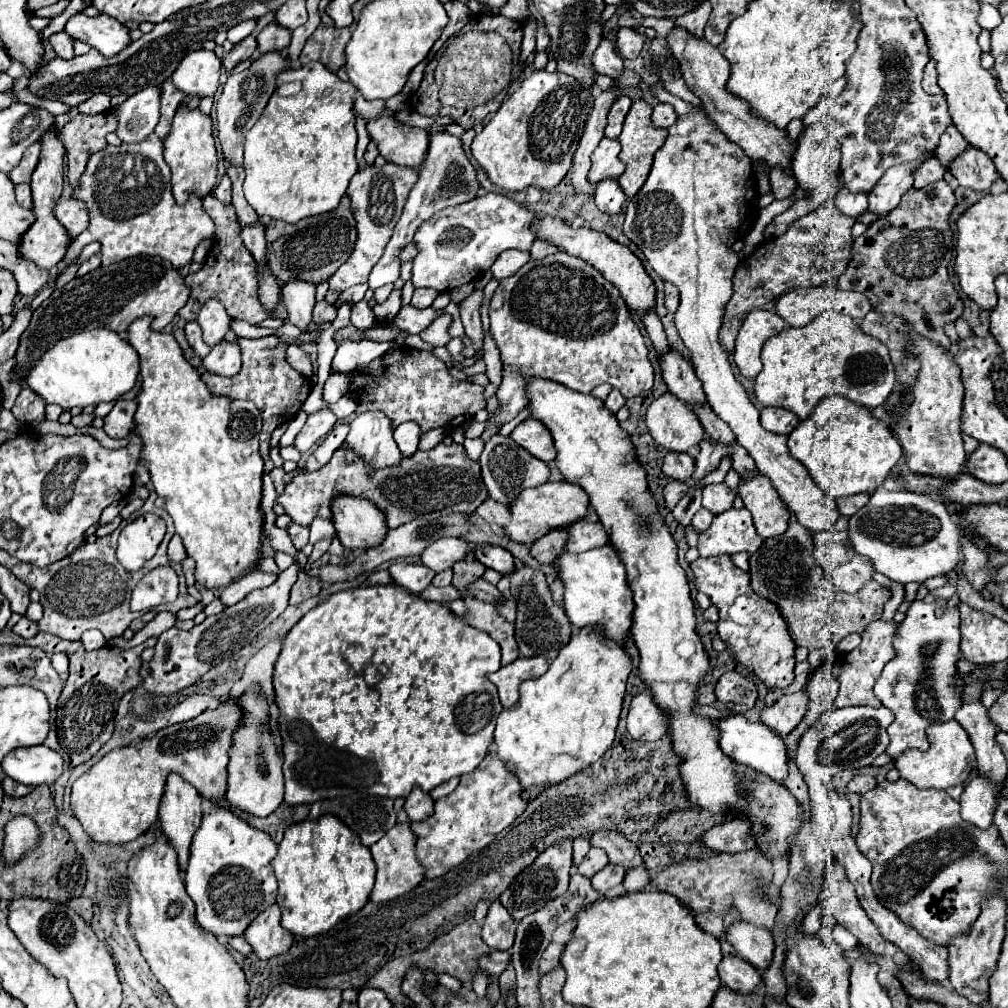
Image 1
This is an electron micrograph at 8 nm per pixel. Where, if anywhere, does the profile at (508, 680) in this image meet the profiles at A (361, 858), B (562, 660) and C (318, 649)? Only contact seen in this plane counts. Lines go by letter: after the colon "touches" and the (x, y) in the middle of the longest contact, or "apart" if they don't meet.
A: apart
B: touches (525, 681)
C: touches (496, 686)

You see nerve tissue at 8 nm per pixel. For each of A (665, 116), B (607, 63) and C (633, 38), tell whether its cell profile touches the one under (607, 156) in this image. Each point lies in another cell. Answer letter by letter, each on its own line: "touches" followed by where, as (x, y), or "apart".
A: apart
B: apart
C: apart

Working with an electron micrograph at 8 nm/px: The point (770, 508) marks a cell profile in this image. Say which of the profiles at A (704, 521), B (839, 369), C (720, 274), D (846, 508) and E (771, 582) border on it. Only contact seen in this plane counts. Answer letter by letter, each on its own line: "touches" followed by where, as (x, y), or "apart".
A: apart
B: apart
C: touches (775, 489)
D: apart
E: touches (781, 533)

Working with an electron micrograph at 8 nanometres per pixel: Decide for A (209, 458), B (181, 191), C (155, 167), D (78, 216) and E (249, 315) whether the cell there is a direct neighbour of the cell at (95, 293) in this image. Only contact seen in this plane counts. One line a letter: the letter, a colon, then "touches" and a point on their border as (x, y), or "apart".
A: touches (149, 324)
B: apart
C: touches (144, 255)
D: apart
E: touches (188, 296)

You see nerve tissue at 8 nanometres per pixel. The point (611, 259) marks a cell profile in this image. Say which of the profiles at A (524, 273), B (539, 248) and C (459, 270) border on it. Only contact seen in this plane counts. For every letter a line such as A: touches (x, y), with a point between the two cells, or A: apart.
A: touches (601, 274)
B: touches (548, 242)
C: touches (531, 229)

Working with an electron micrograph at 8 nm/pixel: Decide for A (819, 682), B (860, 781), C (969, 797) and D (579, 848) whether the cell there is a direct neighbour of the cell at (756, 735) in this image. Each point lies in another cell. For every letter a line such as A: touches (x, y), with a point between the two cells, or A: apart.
A: touches (786, 747)
B: apart
C: apart
D: apart

